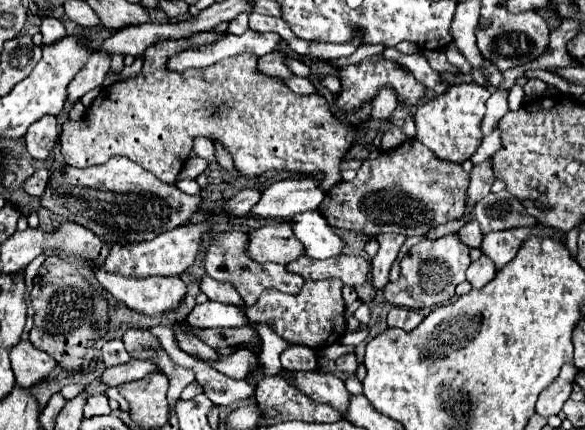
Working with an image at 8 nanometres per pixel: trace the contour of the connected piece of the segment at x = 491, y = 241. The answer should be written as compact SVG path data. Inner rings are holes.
M514 228L514 230L504 230L504 232L490 232L482 236L482 254L488 256L496 268L504 268L510 260L514 260L520 244L530 236L530 234L538 234L538 236L550 236L556 238L558 230L552 228Z

